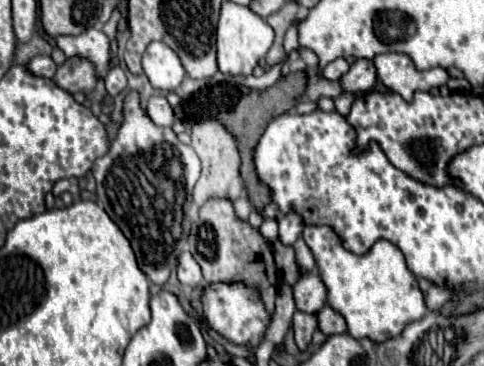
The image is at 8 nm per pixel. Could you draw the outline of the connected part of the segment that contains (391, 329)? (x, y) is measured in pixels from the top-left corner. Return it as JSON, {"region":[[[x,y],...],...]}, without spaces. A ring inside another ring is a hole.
{"region":[[[306,226],[302,236],[316,260],[320,280],[326,286],[328,304],[344,316],[348,334],[356,340],[370,338],[374,342],[384,342],[398,336],[408,322],[420,320],[426,314],[424,294],[420,292],[416,278],[406,268],[402,252],[388,240],[378,240],[370,252],[358,256],[348,252],[336,232],[328,226]]]}

